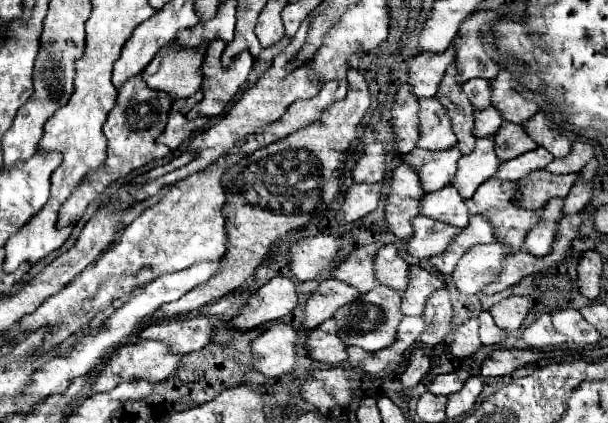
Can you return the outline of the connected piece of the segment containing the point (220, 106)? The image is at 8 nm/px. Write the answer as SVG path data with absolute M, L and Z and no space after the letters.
M213 39L207 47L207 55L205 55L205 63L203 63L203 101L199 101L191 111L189 111L189 119L197 119L197 117L217 117L225 111L227 103L237 95L237 91L243 87L243 83L247 81L247 75L253 67L253 57L249 51L241 51L239 55L235 55L235 59L231 59L229 67L221 65L221 53L225 49L225 41L223 39Z

